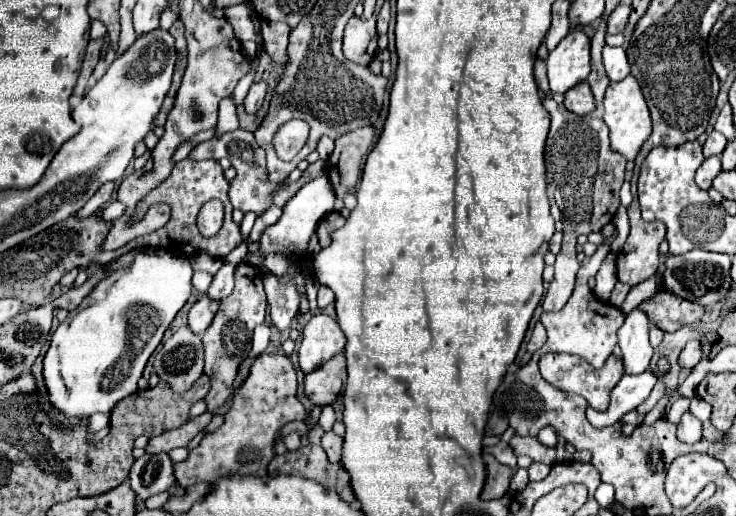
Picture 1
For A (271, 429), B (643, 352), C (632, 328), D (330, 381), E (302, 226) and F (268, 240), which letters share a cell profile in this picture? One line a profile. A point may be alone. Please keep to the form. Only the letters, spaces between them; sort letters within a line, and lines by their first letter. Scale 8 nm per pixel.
A
B C
D
E F

